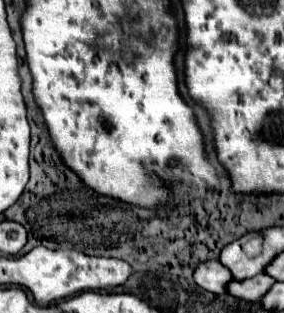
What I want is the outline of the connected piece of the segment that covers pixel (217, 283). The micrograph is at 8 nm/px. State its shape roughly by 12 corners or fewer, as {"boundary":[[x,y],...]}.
{"boundary":[[218,261],[194,269],[194,281],[210,293],[226,293],[232,275]]}

